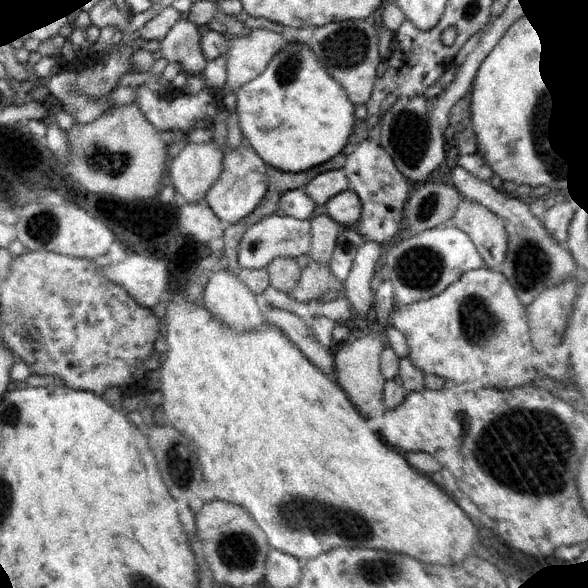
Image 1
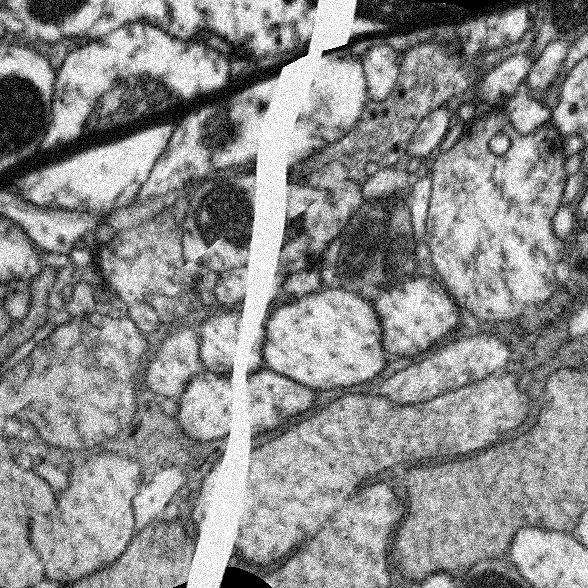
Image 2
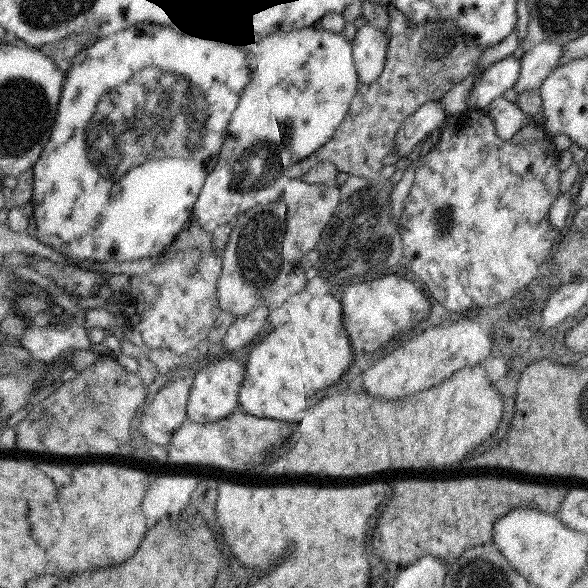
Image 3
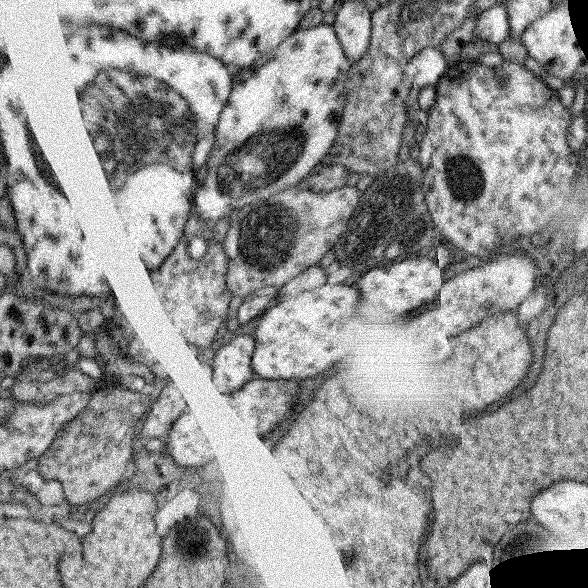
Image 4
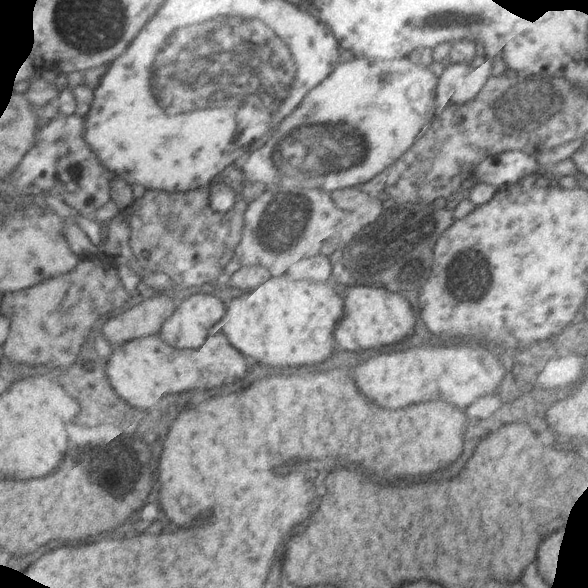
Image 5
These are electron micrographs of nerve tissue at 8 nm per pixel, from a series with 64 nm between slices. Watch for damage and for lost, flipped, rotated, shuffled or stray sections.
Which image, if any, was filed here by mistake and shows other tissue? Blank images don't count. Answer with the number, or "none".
1

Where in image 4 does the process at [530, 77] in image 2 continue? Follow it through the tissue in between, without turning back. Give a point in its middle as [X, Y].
[521, 13]

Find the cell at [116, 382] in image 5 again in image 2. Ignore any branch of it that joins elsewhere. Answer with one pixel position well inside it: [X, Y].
[214, 407]

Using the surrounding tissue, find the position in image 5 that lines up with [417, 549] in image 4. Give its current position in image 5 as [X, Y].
[279, 546]

